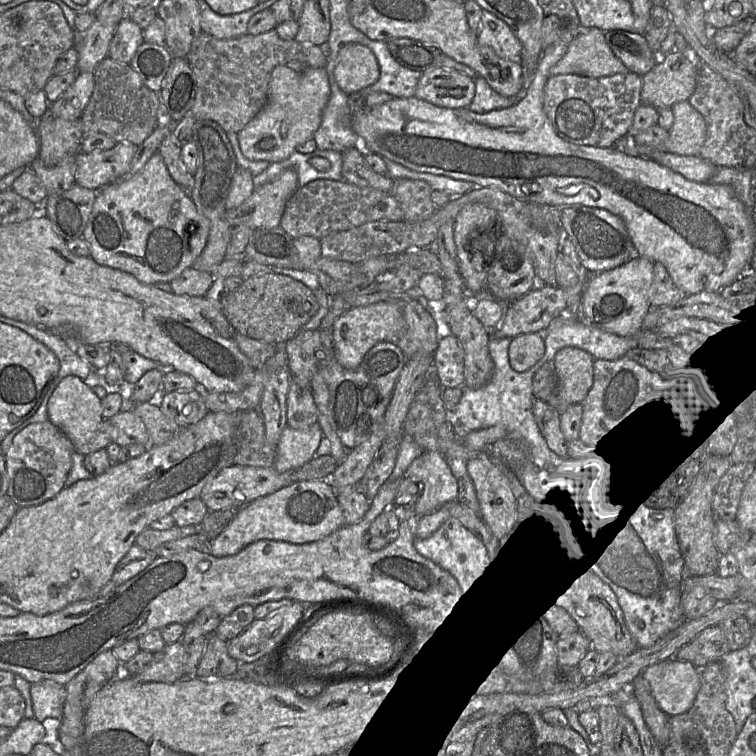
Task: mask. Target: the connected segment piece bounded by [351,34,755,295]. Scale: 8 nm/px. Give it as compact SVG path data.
M568 34L561 40L548 46L543 51L536 71L530 77L529 81L526 80L525 97L517 104L509 108L479 114L472 112L469 108L445 108L435 106L427 101L418 99L415 96L410 98L393 98L392 100L376 106L366 112L354 114L351 120L351 127L353 131L363 139L363 146L368 152L378 154L383 158L392 160L416 172L443 175L455 180L473 182L481 188L496 188L526 203L552 205L559 208L588 206L605 209L624 220L626 228L639 252L639 255L652 260L654 263L662 263L669 271L675 285L686 292L687 295L702 291L719 292L722 289L729 287L748 271L755 249L755 225L752 215L743 202L739 199L734 188L729 185L712 184L710 182L700 183L688 180L681 174L661 166L652 160L630 156L623 151L619 151L614 148L600 148L573 144L563 140L556 134L551 121L543 109L544 88L550 78L551 68L564 56L570 42L576 35L577 34Z

